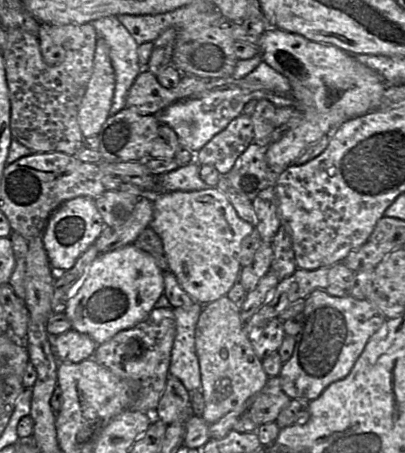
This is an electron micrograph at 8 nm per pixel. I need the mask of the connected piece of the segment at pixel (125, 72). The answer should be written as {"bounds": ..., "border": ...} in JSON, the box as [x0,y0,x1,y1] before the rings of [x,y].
{"bounds":[92,16,144,116],"border":[[[116,16],[103,17],[92,22],[98,37],[109,47],[115,72],[116,85],[110,116],[126,107],[129,89],[139,73],[144,70],[138,59],[138,44]]]}

